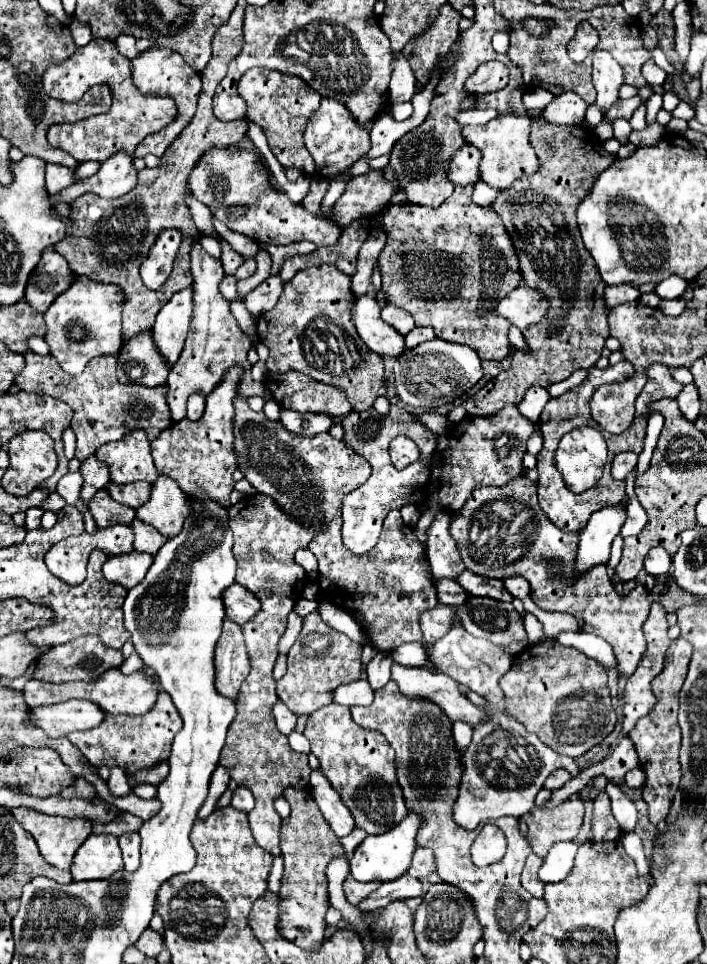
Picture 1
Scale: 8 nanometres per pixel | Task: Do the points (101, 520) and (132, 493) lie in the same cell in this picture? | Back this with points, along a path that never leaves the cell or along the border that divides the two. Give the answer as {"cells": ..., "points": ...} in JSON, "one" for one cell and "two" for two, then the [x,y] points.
{"cells":"two","points":[[106,488],[109,491],[110,497],[113,498],[115,502],[120,502],[125,506],[130,506],[131,508],[136,509]]}

